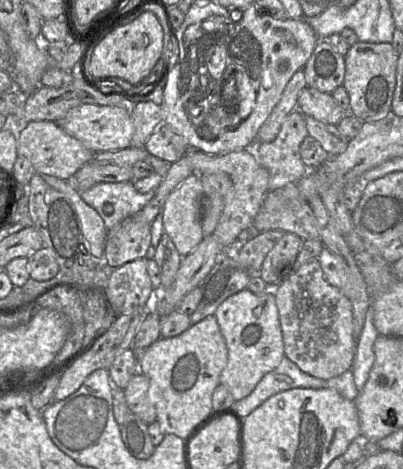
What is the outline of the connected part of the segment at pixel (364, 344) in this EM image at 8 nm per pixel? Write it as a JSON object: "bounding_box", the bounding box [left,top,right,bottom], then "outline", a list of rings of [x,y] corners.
{"bounding_box":[352,302,379,391],"outline":[[[373,302],[369,307],[362,333],[357,340],[356,354],[352,365],[355,385],[361,391],[366,384],[375,361],[374,342],[379,336],[374,325]]]}

